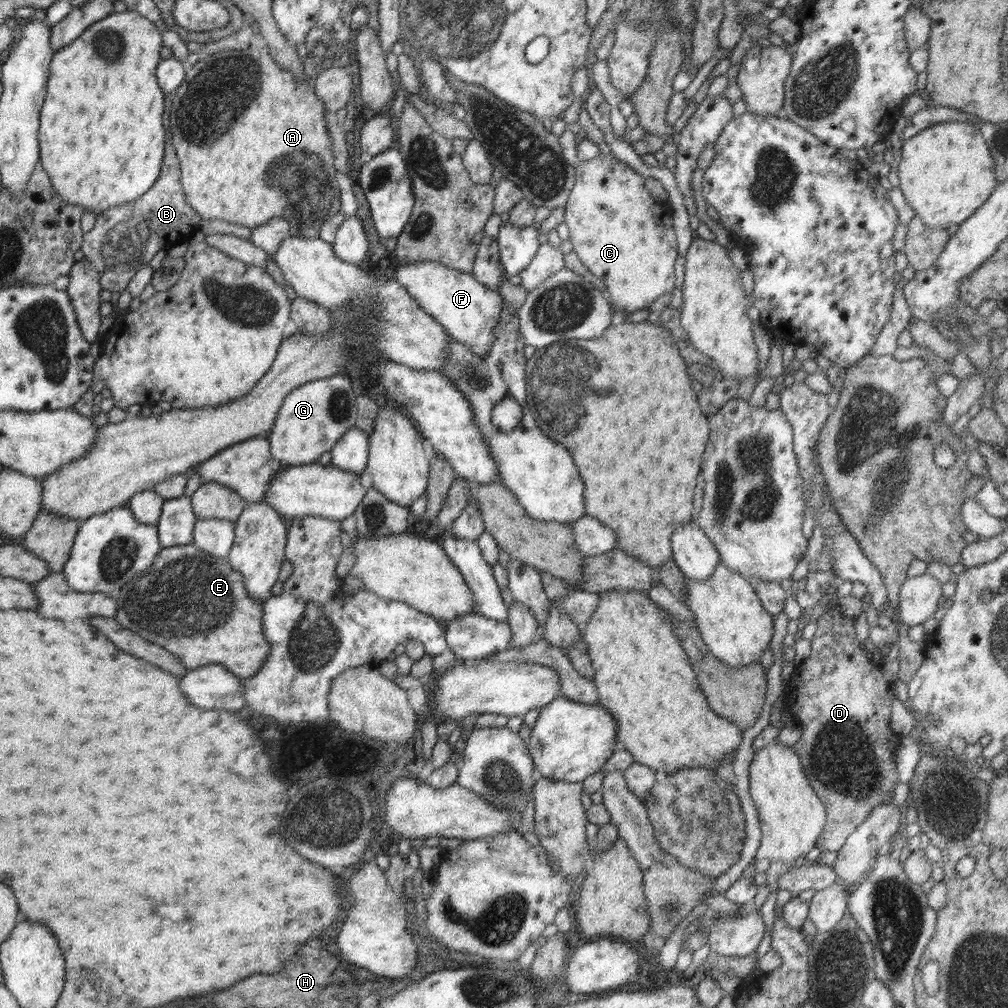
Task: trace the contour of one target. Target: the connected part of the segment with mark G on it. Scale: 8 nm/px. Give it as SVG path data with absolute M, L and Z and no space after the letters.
M336 375L330 378L322 378L310 381L296 387L283 400L274 426L266 436L269 443L271 456L284 465L295 466L318 462L325 452L330 452L345 430L355 426L358 409L356 406L357 395L352 390L352 384L345 376Z

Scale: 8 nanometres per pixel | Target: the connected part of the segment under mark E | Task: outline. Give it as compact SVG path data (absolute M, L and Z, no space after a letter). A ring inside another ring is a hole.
M194 543L162 547L156 560L144 570L144 592L142 592L142 574L136 574L120 589L116 602L118 608L116 620L124 628L170 650L174 656L180 658L180 662L183 662L188 670L217 664L224 666L234 676L246 679L256 674L268 658L269 644L264 636L262 624L263 604L247 591L244 578L231 568L230 563L200 550ZM164 614L166 622L152 622L154 618L160 618Z

